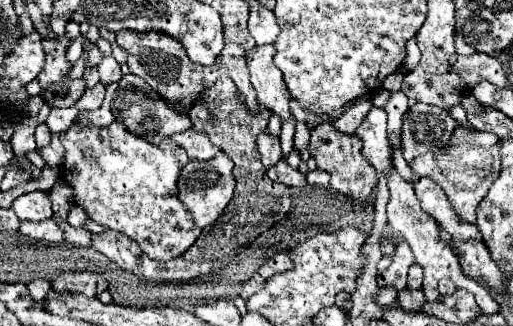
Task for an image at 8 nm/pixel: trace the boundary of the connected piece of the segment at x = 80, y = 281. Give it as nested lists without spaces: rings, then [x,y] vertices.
[[[89,271],[81,273],[61,273],[53,279],[53,291],[57,293],[83,293],[87,297],[95,297],[97,291],[97,275]]]

